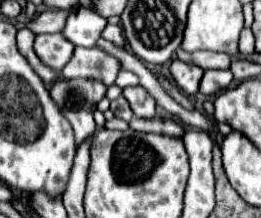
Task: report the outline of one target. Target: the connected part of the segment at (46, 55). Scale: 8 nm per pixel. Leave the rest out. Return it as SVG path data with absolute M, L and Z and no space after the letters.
M39 34L35 36L37 56L51 68L61 70L73 56L75 46L63 34Z

